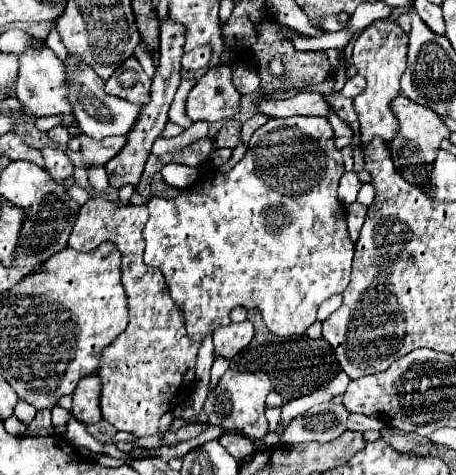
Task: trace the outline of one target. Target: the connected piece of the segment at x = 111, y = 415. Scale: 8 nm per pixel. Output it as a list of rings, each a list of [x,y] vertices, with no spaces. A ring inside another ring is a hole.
[[[96,195],[88,203],[82,205],[80,215],[76,219],[76,227],[72,231],[72,239],[68,241],[68,247],[82,251],[82,253],[90,253],[100,243],[110,241],[116,245],[116,249],[122,255],[122,265],[120,265],[122,267],[122,285],[128,293],[130,323],[126,327],[126,331],[102,351],[100,367],[98,367],[98,375],[102,379],[100,409],[102,409],[102,417],[112,427],[116,427],[116,431],[126,431],[126,433],[132,433],[136,437],[158,433],[160,417],[164,413],[168,413],[172,407],[176,407],[176,399],[182,403],[190,395],[190,391],[194,389],[194,381],[196,381],[194,369],[196,369],[196,355],[198,355],[198,347],[200,347],[198,341],[188,337],[182,311],[172,301],[164,275],[160,273],[160,269],[148,267],[142,259],[142,253],[144,253],[142,229],[144,229],[146,221],[148,221],[146,207],[136,207],[136,205],[120,207],[118,203],[112,203],[112,201]]]

